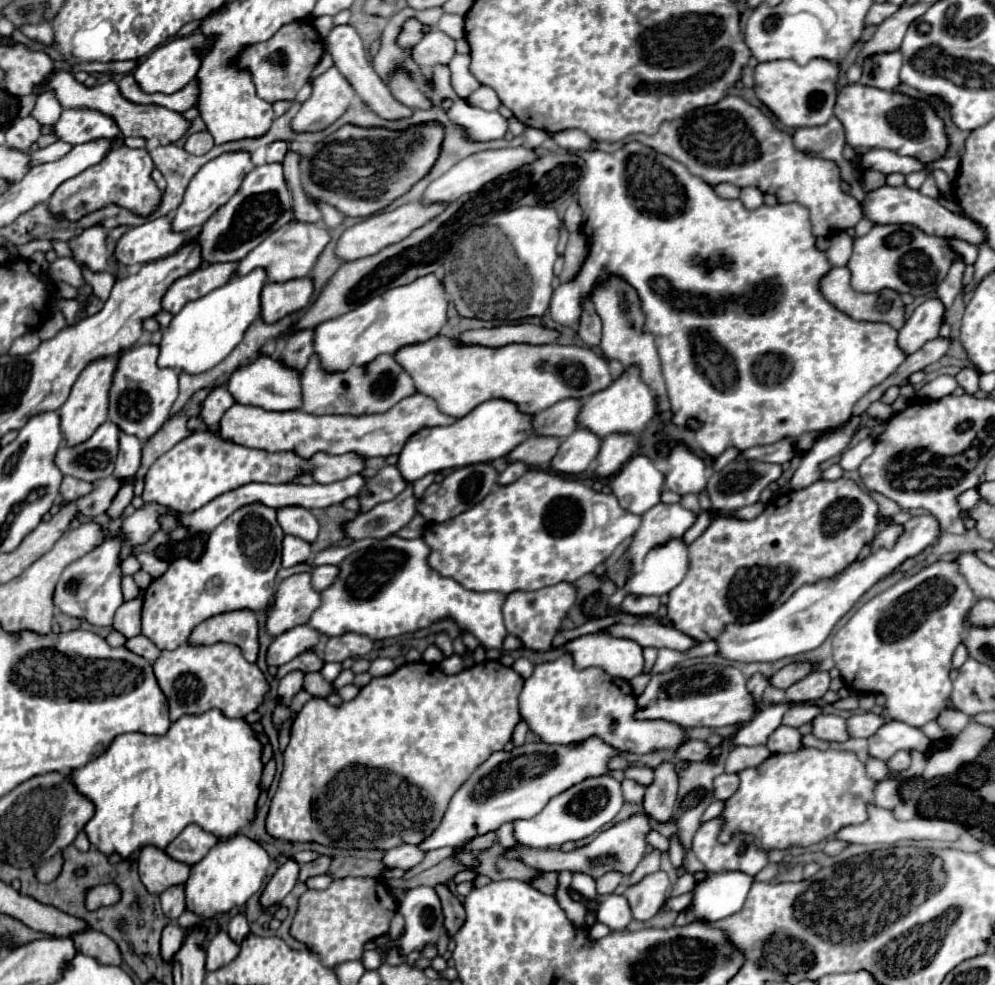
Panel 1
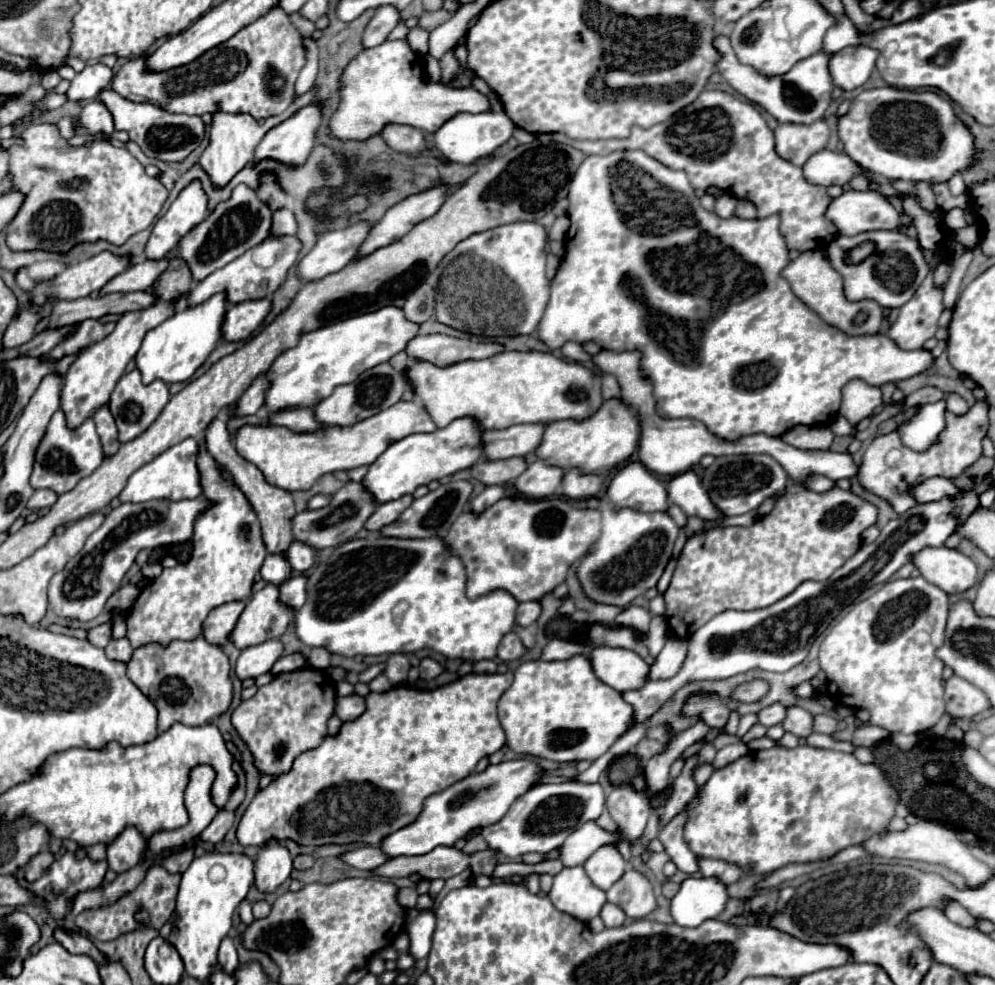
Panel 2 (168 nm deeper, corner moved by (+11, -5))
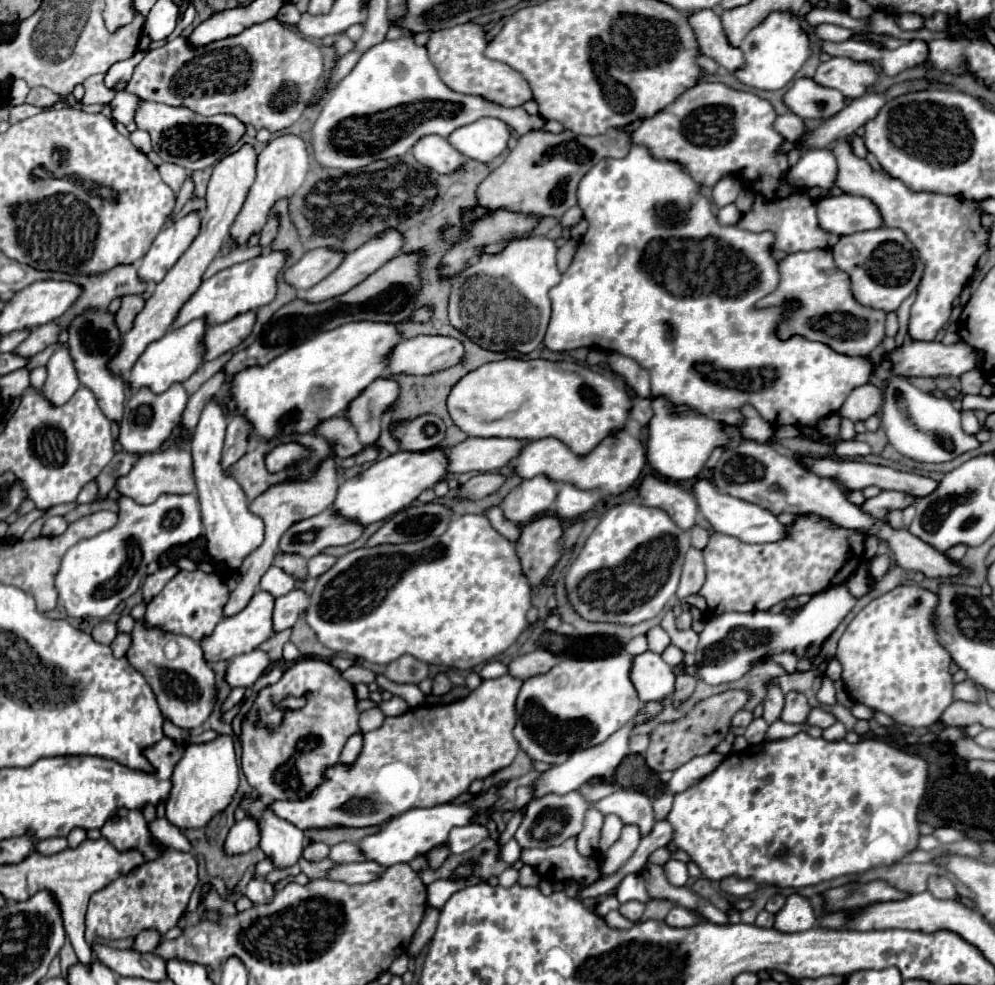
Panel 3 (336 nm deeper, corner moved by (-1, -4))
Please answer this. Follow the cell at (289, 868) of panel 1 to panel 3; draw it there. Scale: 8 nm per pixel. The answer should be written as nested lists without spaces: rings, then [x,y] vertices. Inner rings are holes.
[[[259,794],[241,796],[239,808],[259,824],[259,848],[275,862],[277,868],[287,868],[301,858],[305,840],[303,832],[291,822],[279,818],[271,810],[271,804],[267,804]]]

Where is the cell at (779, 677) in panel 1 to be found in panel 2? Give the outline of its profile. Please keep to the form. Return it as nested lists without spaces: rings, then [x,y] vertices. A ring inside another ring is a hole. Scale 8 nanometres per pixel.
[[[755,679],[755,681],[749,681],[749,683],[743,683],[739,685],[735,691],[733,691],[733,699],[737,701],[745,701],[745,703],[751,703],[751,701],[759,701],[761,697],[765,697],[769,691],[769,683],[763,681],[763,679]]]

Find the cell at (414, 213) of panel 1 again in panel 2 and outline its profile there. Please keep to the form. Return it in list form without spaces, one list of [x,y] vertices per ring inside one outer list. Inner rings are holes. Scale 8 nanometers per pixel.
[[[359,221],[345,229],[323,233],[317,245],[299,261],[297,265],[299,279],[313,281],[329,273],[341,271],[349,261],[357,257],[357,251],[371,229],[373,229],[373,223]]]

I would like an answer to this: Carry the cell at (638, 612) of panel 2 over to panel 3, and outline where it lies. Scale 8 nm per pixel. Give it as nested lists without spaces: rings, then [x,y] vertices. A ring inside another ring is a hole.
[[[653,626],[653,628],[647,632],[647,640],[649,640],[649,650],[655,652],[655,654],[663,654],[663,650],[671,644],[669,634],[667,634],[661,626]]]

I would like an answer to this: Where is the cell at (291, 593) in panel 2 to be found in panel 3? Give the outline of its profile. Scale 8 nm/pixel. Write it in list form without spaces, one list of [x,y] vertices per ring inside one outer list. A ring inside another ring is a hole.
[[[297,588],[277,598],[273,610],[273,632],[283,632],[291,628],[297,622],[297,618],[305,612],[307,606],[309,606],[309,596]]]

